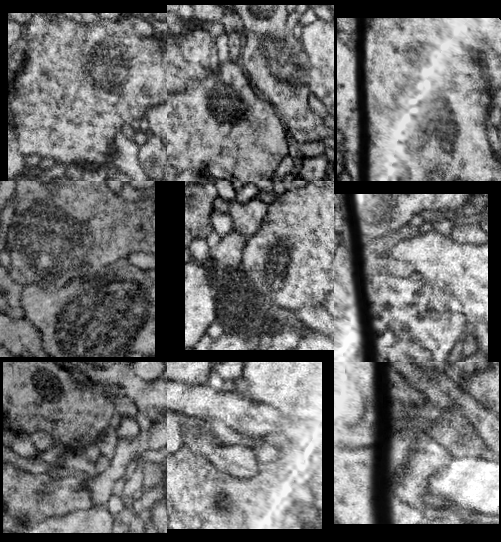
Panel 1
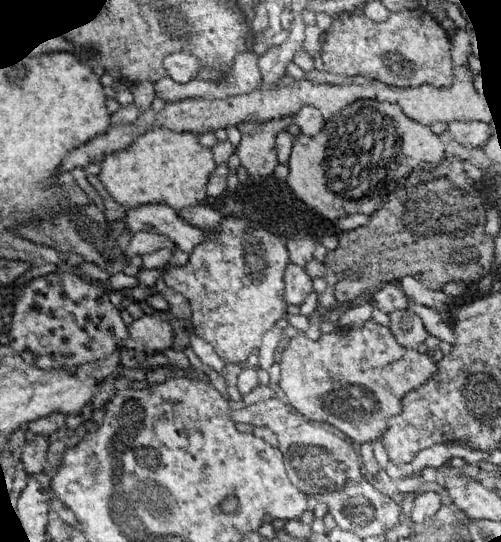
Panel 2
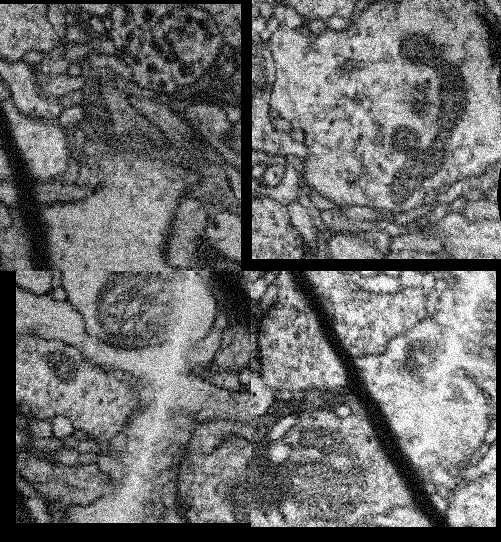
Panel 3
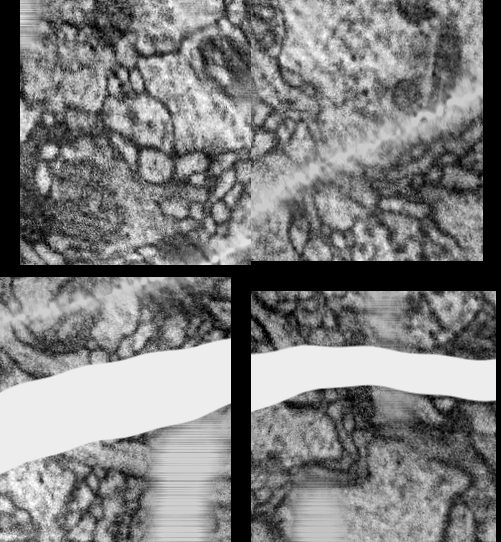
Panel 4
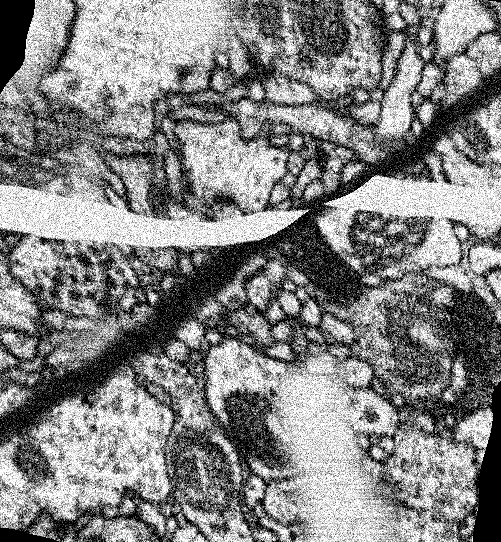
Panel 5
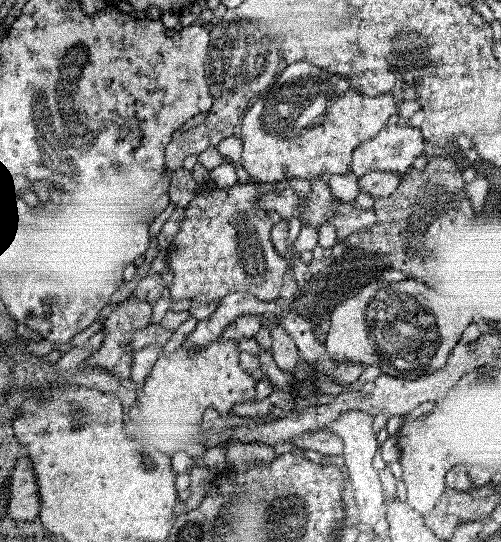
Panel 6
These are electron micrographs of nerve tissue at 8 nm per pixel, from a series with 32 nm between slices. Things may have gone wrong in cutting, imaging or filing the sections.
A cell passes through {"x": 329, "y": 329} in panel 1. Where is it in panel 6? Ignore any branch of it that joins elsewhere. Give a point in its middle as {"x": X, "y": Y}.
{"x": 247, "y": 326}

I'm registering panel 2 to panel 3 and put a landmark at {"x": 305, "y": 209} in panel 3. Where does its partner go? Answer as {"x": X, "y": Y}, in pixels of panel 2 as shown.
{"x": 205, "y": 362}

